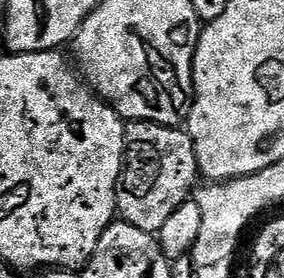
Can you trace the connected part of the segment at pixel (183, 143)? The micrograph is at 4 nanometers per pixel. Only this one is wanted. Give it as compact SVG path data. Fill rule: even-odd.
M131 121L124 129L124 143L124 165L120 183L116 185L119 219L130 226L138 226L143 232L159 234L170 214L185 204L197 187L198 169L192 140L183 127Z

